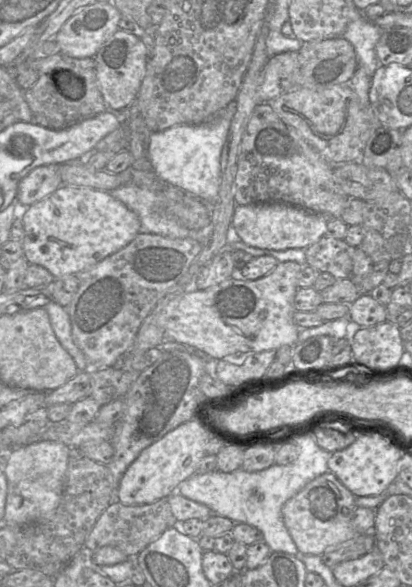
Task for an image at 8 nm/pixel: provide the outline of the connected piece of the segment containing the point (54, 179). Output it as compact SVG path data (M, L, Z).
M60 164L42 165L30 171L17 186L17 201L29 207L41 201L63 185Z

